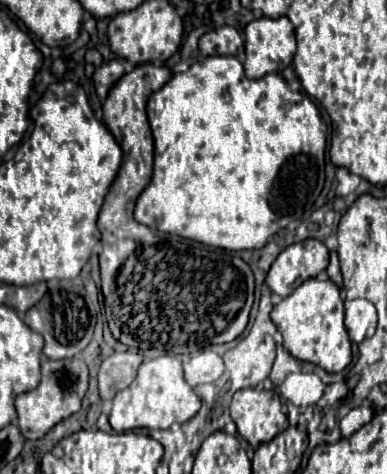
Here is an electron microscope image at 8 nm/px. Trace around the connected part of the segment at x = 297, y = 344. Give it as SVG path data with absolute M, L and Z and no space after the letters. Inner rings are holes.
M308 279L292 295L284 297L270 313L284 337L284 347L292 357L320 365L328 373L338 373L352 361L352 341L344 327L344 301L340 289L330 279Z

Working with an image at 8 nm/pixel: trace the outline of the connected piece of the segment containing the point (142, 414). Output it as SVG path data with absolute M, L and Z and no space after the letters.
M164 355L142 363L130 387L116 393L112 401L110 425L116 433L124 433L138 427L170 429L172 425L182 425L188 419L192 419L198 413L200 405L200 397L184 379L180 359L176 359L174 355Z

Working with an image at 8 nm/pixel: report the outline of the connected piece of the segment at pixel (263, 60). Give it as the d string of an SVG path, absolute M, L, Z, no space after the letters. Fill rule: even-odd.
M288 17L256 19L246 25L244 35L246 35L244 71L250 79L260 79L268 73L282 73L292 63L292 59L296 55L296 35L294 35L294 27Z

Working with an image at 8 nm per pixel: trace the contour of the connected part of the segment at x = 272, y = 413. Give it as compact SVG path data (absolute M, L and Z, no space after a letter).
M236 391L230 403L230 415L236 423L238 435L254 449L260 447L260 443L272 441L280 431L288 427L288 419L282 411L282 401L274 391Z

